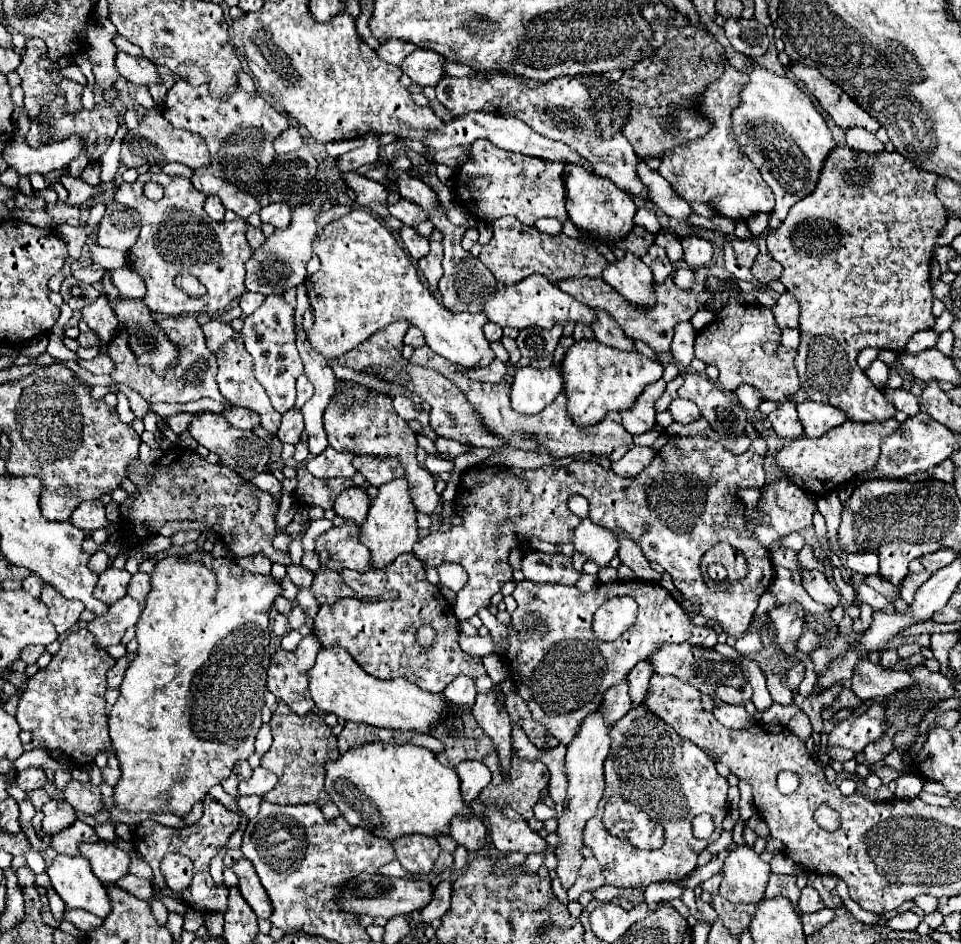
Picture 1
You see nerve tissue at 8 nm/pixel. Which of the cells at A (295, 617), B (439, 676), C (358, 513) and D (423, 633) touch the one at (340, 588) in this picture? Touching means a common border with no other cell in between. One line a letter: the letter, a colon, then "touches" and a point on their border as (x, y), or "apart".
A: apart
B: touches (338, 599)
C: apart
D: apart

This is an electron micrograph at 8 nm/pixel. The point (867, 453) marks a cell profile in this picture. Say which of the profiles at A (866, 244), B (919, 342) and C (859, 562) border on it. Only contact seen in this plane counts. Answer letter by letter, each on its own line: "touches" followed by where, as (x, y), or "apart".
A: touches (870, 421)
B: apart
C: apart

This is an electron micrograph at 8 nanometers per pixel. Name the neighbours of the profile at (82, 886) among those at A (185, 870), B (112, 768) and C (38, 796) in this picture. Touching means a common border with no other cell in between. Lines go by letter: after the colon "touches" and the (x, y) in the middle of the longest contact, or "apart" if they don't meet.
A: apart
B: apart
C: apart

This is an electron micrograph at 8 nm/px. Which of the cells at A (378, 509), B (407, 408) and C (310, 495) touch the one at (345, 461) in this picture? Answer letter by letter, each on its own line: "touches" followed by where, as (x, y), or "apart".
A: apart
B: apart
C: touches (325, 478)

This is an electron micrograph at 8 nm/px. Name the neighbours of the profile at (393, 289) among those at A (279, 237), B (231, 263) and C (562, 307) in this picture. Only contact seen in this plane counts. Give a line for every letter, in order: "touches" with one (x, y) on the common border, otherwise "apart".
A: touches (316, 241)
B: apart
C: touches (485, 315)

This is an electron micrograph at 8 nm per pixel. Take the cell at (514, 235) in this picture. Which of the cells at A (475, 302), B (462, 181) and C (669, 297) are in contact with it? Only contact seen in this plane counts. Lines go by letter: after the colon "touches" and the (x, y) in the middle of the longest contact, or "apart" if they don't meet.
A: touches (487, 268)
B: touches (515, 217)
C: touches (578, 277)

